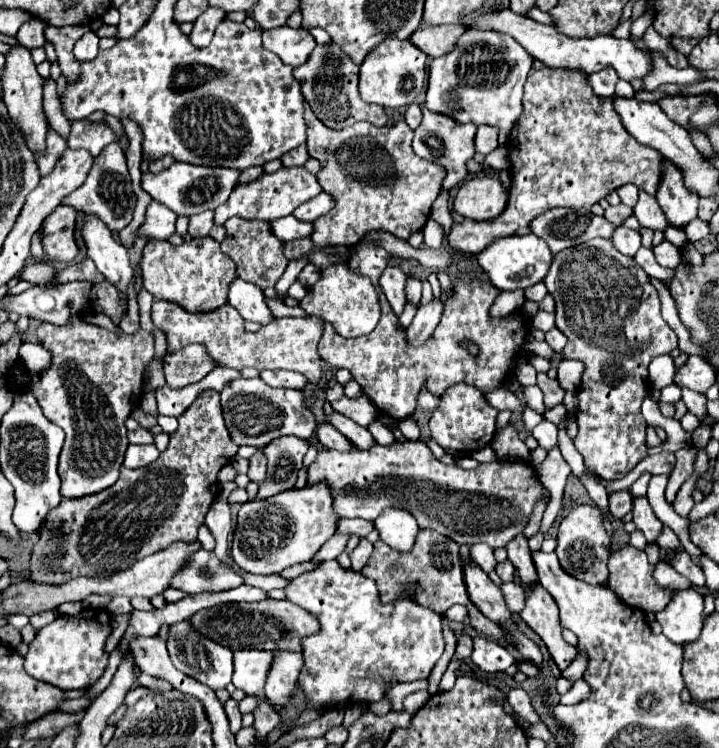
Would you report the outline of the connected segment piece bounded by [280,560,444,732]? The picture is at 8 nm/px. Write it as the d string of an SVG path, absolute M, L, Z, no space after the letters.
M338 560L320 562L314 570L290 580L290 584L284 588L286 600L314 614L320 622L320 630L318 634L302 638L304 668L298 676L298 686L302 688L308 706L300 712L296 720L280 724L284 732L290 732L296 726L308 726L332 708L346 708L346 704L370 704L382 700L398 682L414 682L418 678L430 676L434 664L440 660L444 652L444 636L440 624L442 618L436 610L418 604L414 592L416 586L414 582L410 582L404 586L404 596L392 600L390 604L382 604L378 598L378 584L358 570L342 568Z

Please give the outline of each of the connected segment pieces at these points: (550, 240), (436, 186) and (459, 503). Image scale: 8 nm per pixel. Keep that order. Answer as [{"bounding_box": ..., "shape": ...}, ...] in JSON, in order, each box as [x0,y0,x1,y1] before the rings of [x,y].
[{"bounding_box":[530,208,616,254],"shape":[[[554,208],[534,218],[530,228],[550,246],[552,254],[592,238],[612,238],[616,230],[616,226],[612,226],[604,216],[594,216],[592,212],[574,208]]]},{"bounding_box":[304,104,444,250],"shape":[[[304,104],[304,118],[306,118],[306,126],[308,126],[308,140],[306,140],[308,154],[312,158],[318,158],[322,164],[316,178],[322,184],[322,188],[328,194],[332,194],[336,200],[336,206],[314,222],[312,244],[316,250],[324,250],[328,246],[340,246],[340,244],[352,246],[368,230],[386,230],[386,232],[394,234],[396,238],[406,240],[410,232],[424,228],[424,224],[430,216],[430,206],[442,188],[444,170],[436,162],[424,162],[424,158],[418,158],[414,154],[414,150],[410,146],[412,128],[404,120],[382,126],[382,128],[378,128],[374,124],[366,124],[366,122],[356,122],[350,128],[332,130],[332,128],[324,126],[312,114],[308,104]]]},{"bounding_box":[308,442,548,548],"shape":[[[396,442],[390,446],[374,446],[372,450],[354,450],[354,452],[338,452],[320,448],[318,458],[308,466],[308,484],[326,482],[330,486],[330,494],[334,498],[334,512],[340,518],[364,518],[374,520],[386,508],[400,508],[410,512],[420,528],[436,530],[458,544],[478,544],[486,542],[490,548],[504,548],[508,540],[512,540],[518,532],[524,530],[528,516],[532,512],[534,502],[540,496],[548,496],[548,490],[540,484],[538,476],[524,462],[516,464],[500,464],[488,462],[480,464],[474,470],[464,470],[458,466],[446,466],[436,460],[432,450],[424,442]]]}]

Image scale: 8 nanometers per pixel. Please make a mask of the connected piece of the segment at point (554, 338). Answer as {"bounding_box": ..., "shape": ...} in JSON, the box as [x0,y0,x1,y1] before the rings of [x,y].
{"bounding_box":[546,328,568,352],"shape":[[[552,328],[550,332],[546,332],[546,342],[552,346],[554,352],[562,352],[566,342],[568,342],[568,338],[558,328]]]}

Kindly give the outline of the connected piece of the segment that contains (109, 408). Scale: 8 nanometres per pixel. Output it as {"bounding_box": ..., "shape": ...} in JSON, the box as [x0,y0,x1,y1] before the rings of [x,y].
{"bounding_box":[32,312,154,498],"shape":[[[74,312],[66,326],[42,322],[36,334],[40,344],[52,354],[52,362],[46,370],[40,372],[40,380],[32,392],[38,398],[44,416],[66,432],[66,442],[58,464],[58,474],[62,478],[62,496],[80,498],[100,492],[118,480],[118,470],[130,444],[126,438],[124,422],[140,402],[146,366],[154,358],[154,338],[146,330],[138,330],[136,334],[126,334],[124,330],[110,332],[102,326],[86,322],[80,312]]]}

